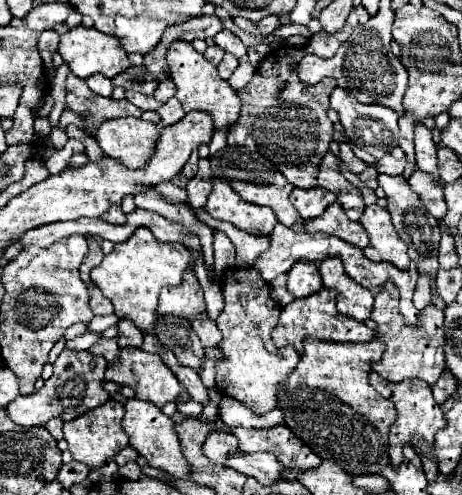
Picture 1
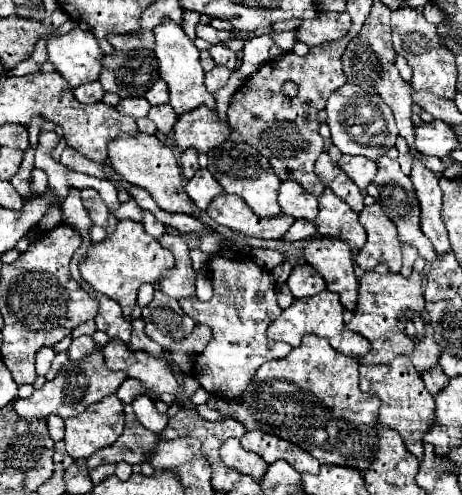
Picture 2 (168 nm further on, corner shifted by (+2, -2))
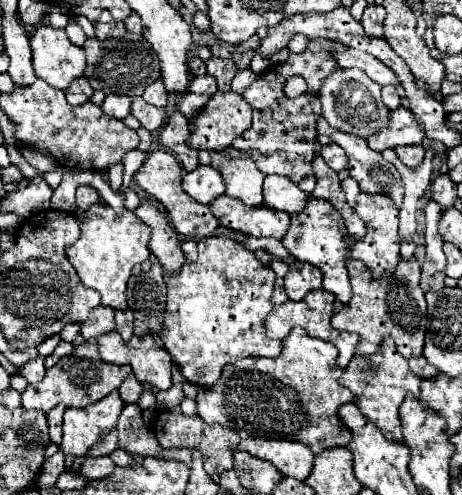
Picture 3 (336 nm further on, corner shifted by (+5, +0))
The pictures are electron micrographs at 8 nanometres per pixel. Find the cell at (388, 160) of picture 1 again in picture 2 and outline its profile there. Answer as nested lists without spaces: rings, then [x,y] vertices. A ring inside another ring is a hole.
[[[343,155],[337,163],[359,189],[365,189],[369,185],[369,181],[373,179],[373,171],[375,169],[375,161],[365,159],[365,157],[353,157],[353,155]]]

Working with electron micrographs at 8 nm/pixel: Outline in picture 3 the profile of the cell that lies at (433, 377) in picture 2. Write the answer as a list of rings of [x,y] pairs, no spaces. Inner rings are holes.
[[[412,357],[412,359],[408,359],[408,363],[410,363],[410,371],[422,379],[434,377],[438,373],[438,369],[434,369],[434,365],[430,365],[424,357]]]

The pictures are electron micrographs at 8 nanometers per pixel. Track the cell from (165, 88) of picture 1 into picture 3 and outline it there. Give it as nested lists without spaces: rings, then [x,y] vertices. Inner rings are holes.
[[[154,81],[150,83],[146,89],[144,89],[144,95],[142,99],[150,105],[156,105],[156,107],[164,107],[166,105],[166,99],[168,99],[168,93],[164,89],[164,83],[162,81]]]

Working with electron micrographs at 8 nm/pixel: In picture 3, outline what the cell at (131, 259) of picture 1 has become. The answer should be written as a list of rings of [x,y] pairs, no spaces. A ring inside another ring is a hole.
[[[102,201],[92,205],[84,213],[84,223],[80,225],[80,239],[66,249],[70,263],[78,271],[80,281],[96,289],[102,295],[102,305],[112,309],[126,309],[126,283],[132,275],[134,265],[142,265],[150,259],[148,241],[150,241],[150,227],[142,225],[138,217],[130,211],[118,215],[114,209],[104,207]]]

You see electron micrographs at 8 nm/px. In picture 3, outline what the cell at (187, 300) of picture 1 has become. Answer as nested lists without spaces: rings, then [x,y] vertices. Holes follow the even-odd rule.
[[[142,203],[136,209],[136,215],[142,223],[152,227],[152,237],[150,237],[148,249],[160,261],[164,273],[166,275],[178,273],[178,269],[182,269],[182,265],[186,263],[186,257],[180,249],[176,229],[168,223],[168,219],[162,215],[162,211],[150,203]]]

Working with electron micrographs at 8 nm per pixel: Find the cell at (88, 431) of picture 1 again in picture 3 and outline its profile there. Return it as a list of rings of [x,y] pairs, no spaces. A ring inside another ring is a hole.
[[[118,391],[106,395],[102,401],[86,407],[68,407],[64,413],[64,441],[60,449],[66,455],[80,457],[92,445],[102,441],[118,423],[124,401]]]

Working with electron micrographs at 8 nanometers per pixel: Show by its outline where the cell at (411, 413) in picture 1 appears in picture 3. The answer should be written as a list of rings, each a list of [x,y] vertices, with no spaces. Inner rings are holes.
[[[390,337],[382,343],[380,353],[366,355],[366,357],[354,355],[346,367],[346,373],[340,377],[340,383],[344,387],[348,387],[354,395],[358,395],[358,401],[356,401],[358,407],[362,409],[362,413],[366,417],[370,417],[370,421],[374,421],[382,429],[386,439],[390,439],[394,443],[404,443],[398,409],[400,409],[400,405],[408,393],[418,397],[422,379],[416,377],[408,369],[408,361],[398,353],[398,349]]]

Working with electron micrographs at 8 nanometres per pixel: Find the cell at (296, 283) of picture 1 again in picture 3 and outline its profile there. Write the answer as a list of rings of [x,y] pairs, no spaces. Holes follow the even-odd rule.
[[[290,261],[290,271],[284,277],[284,289],[290,299],[300,301],[306,297],[306,293],[318,287],[322,287],[322,273],[314,265],[302,261]]]

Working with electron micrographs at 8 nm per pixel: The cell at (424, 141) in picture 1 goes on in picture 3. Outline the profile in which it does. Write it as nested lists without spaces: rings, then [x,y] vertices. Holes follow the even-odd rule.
[[[368,5],[362,17],[362,27],[368,37],[382,39],[382,21],[386,17],[386,9],[382,5]]]

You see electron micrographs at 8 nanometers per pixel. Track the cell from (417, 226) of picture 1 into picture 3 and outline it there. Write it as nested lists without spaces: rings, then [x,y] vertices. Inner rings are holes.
[[[318,119],[318,133],[320,133],[320,135],[328,135],[334,143],[338,143],[338,145],[346,151],[346,155],[348,155],[348,159],[350,159],[350,175],[358,181],[358,185],[360,185],[360,189],[362,189],[364,193],[370,193],[370,195],[382,193],[382,195],[390,197],[390,199],[400,207],[402,197],[404,197],[404,183],[402,183],[402,179],[400,179],[398,169],[396,169],[390,161],[386,161],[386,159],[382,157],[382,153],[370,149],[364,139],[358,139],[358,137],[354,137],[354,135],[346,135],[346,133],[342,133],[342,131],[338,131],[338,129],[332,129],[324,119]]]

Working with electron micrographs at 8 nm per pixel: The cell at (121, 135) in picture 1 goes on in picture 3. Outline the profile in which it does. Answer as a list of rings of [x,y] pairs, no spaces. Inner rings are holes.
[[[152,151],[146,161],[140,165],[140,169],[134,173],[134,181],[150,195],[154,197],[156,201],[160,201],[168,215],[170,215],[170,221],[172,225],[176,227],[178,233],[186,235],[188,239],[194,239],[194,241],[200,241],[202,237],[208,237],[214,233],[214,229],[220,225],[218,219],[212,215],[210,207],[208,205],[202,205],[194,199],[188,197],[188,193],[182,191],[182,167],[180,163],[174,159],[172,153],[168,151]]]

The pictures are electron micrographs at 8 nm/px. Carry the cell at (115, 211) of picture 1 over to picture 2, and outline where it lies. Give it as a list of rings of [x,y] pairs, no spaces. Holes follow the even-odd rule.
[[[81,189],[81,201],[83,201],[91,221],[101,227],[107,227],[107,205],[99,197],[99,193],[95,189]]]

